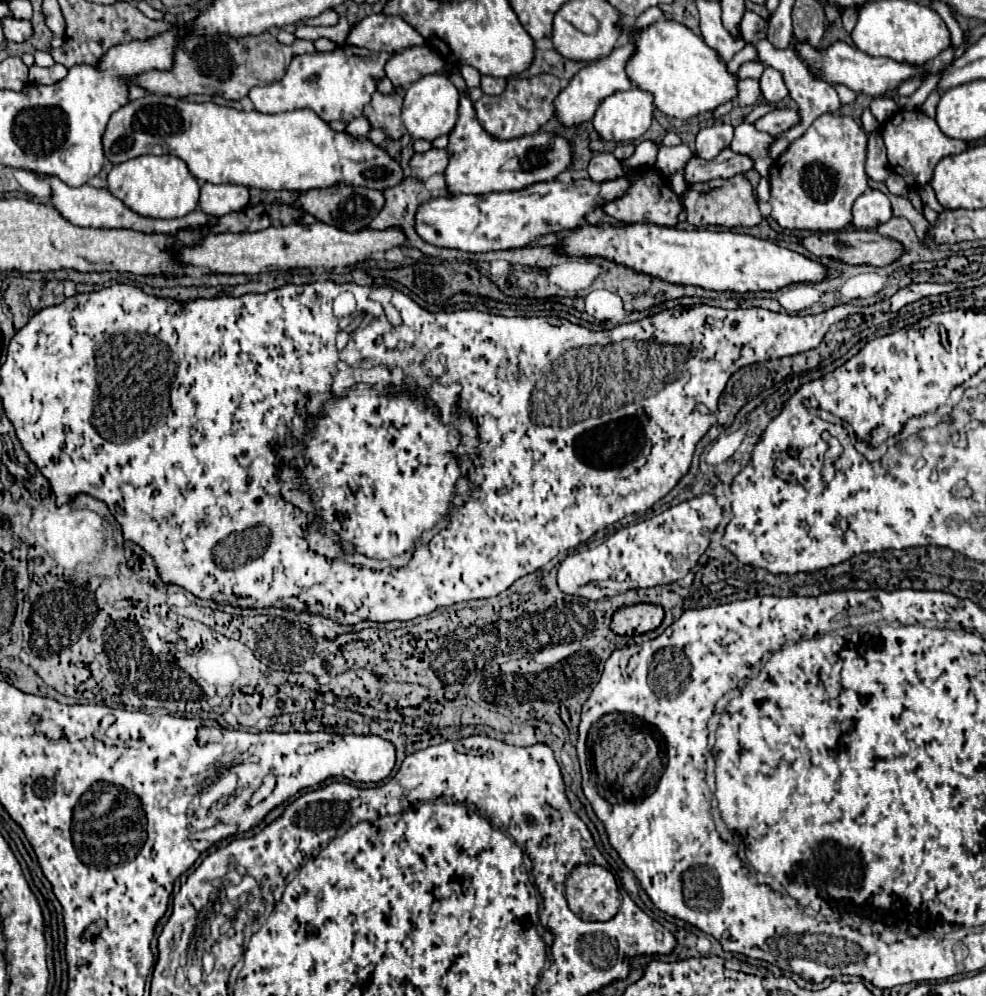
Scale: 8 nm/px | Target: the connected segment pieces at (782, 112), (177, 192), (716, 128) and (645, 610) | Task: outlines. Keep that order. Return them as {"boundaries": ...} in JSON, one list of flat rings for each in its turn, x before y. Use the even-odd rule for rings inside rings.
{"boundaries":[[[778,108,766,116,762,116,754,126,762,132,768,132,768,134,784,134,788,132,790,128,794,128,796,124,800,124,800,114,798,110,788,110,788,108]],[[138,156,112,168,108,174,108,190,128,208,148,218,182,218,196,210,200,184,190,174,184,160,176,156]],[[714,124,702,128,696,135,696,156,704,160,714,160,732,142,734,128,730,124]],[[636,604,636,606,622,606,612,618,612,632,620,636,634,636,646,634,656,630,664,620,662,606,654,604]]]}

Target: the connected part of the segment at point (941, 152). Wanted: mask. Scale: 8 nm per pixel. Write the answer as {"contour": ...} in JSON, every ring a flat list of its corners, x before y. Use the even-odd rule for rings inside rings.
{"contour":[[898,110,888,122,882,124,880,134,884,138,886,150,888,150,888,162,890,168,900,174,910,188,920,188,926,182,930,182,934,166,944,158,952,154,960,154,968,148,966,142,948,138,936,124,936,120,928,118,922,110]]}

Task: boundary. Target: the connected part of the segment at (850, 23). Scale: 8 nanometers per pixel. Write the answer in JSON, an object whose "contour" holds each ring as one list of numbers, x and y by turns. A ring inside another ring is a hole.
{"contour":[[846,8,842,12,842,24,844,24,846,32,852,32,854,26,856,26,856,22,858,22,858,10,856,8]]}

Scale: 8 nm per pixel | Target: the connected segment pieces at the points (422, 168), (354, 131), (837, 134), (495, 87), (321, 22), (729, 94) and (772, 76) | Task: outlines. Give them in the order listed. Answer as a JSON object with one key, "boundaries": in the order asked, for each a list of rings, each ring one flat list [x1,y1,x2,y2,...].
{"boundaries":[[[436,148,424,154,414,154,414,158,410,160,412,178,420,178,420,180,428,180,432,174,444,172,446,166,448,166,448,152]],[[360,116,360,118,352,120,352,122,348,124,348,128,346,128,346,132,350,132,350,134,356,136,356,138,360,138,360,136,368,136,370,130,372,130,372,124,370,124,370,120,368,120,366,116]],[[822,114,812,126,780,154,770,168,772,218,788,230,832,232,842,230,852,220,852,204,864,194,868,174,864,174,866,132,850,118]],[[482,76,482,92,490,96,500,96,506,90,506,80,504,78,492,78,492,76]],[[326,10,316,18,308,18,304,24,308,24,308,26,336,26,338,24,338,14,334,10]],[[662,20,652,24,648,30,638,34,632,42,636,42,638,50,632,56,632,62,628,62,628,78,640,88,654,96,654,106,672,116,672,118,692,118,704,112,712,112,718,106,732,102,738,98,738,78,726,68,726,62,718,56,716,50,706,46,706,42,696,36,692,30,678,22]],[[766,66,764,74,760,76,760,86,762,86,762,96,770,104,778,104,782,98,788,96,788,88,784,84,784,76,778,70,770,68,770,66]]]}

